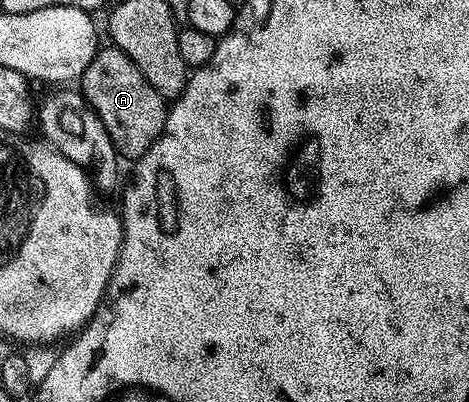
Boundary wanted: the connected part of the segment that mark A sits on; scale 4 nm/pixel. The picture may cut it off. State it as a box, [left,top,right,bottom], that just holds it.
[79,45,167,161]

